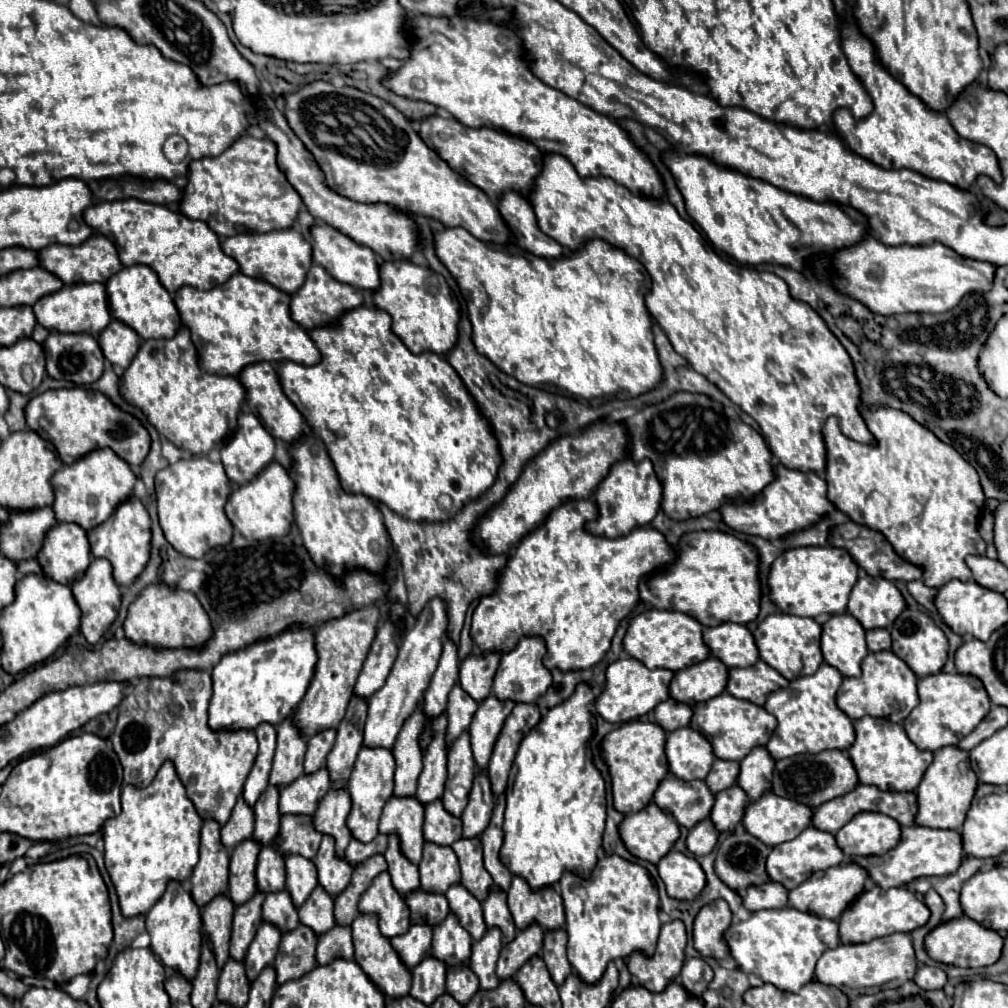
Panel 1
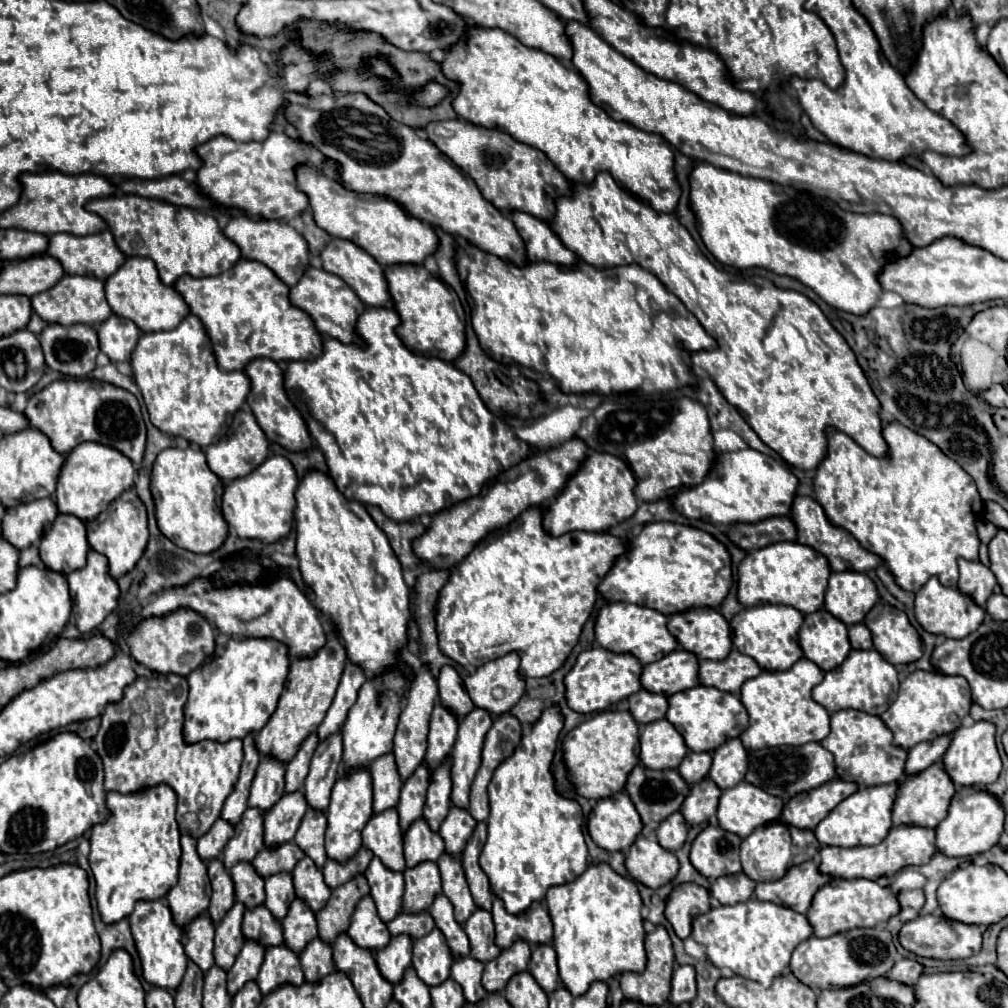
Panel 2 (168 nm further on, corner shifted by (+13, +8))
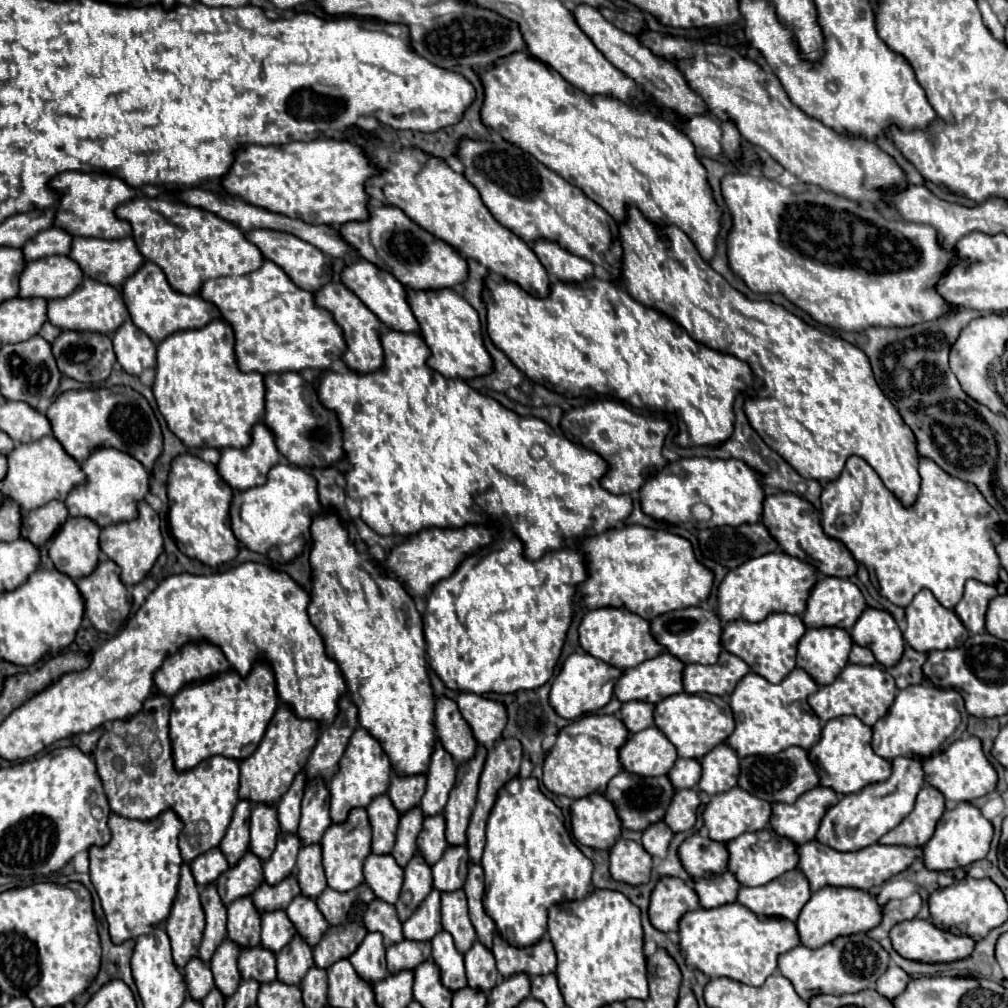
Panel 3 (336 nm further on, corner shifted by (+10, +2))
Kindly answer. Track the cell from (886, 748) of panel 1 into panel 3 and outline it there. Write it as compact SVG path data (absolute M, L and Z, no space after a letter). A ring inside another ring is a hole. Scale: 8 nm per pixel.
M840 716L824 724L820 740L810 748L810 756L816 762L816 766L826 772L826 776L830 778L828 786L836 794L860 792L864 786L884 782L890 776L892 772L890 762L876 756L870 742L872 742L872 728L866 726L862 720L858 720L856 716Z

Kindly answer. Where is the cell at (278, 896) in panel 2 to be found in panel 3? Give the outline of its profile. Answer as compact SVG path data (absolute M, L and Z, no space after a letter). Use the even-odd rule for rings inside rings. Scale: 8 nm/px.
M284 910L266 912L262 916L260 944L264 944L264 948L272 948L272 952L278 954L280 948L284 948L288 940L292 940L292 936L296 936L296 930Z

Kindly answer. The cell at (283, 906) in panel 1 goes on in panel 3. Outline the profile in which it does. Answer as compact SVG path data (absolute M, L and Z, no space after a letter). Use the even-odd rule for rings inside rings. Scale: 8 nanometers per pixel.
M262 946L242 950L238 956L238 968L244 980L256 980L260 984L266 984L268 980L276 980L274 954L270 950L264 950Z

